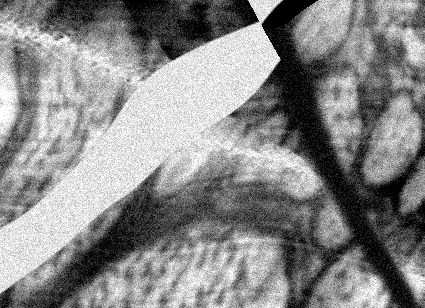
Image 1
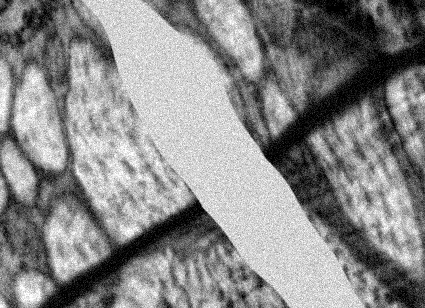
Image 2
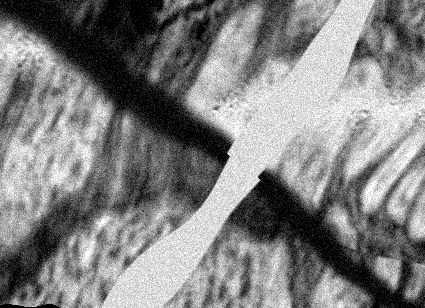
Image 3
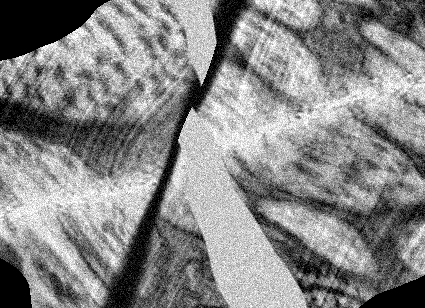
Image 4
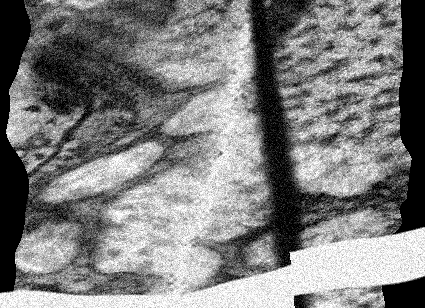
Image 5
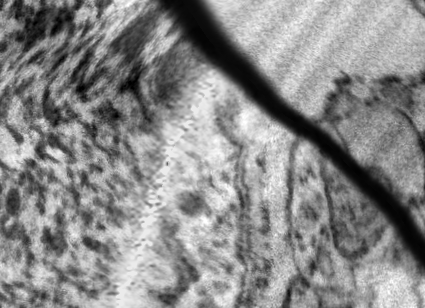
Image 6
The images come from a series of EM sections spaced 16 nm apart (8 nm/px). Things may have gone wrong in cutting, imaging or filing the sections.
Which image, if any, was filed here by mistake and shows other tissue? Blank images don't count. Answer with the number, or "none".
6

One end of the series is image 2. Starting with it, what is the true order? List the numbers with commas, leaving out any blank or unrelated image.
2, 1, 5, 3, 4

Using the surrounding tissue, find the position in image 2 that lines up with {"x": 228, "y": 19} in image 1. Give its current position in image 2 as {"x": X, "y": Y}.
{"x": 283, "y": 20}

